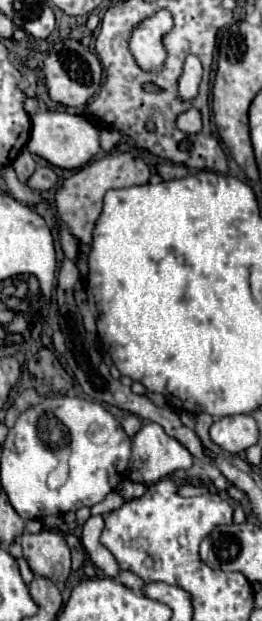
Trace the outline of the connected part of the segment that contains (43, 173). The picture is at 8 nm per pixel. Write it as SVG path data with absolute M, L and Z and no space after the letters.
M38 166L36 172L34 172L34 174L30 176L30 180L28 180L28 186L30 186L32 190L38 190L38 192L48 192L50 188L56 186L56 182L58 182L58 176L54 174L52 168L48 168L48 166Z

